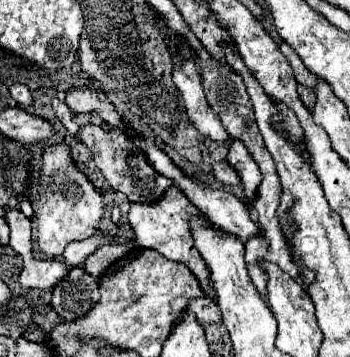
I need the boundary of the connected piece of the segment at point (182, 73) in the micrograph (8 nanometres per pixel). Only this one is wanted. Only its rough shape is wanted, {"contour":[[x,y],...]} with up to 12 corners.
{"contour":[[173,61],[173,81],[203,137],[231,139],[205,99],[195,63]]}

